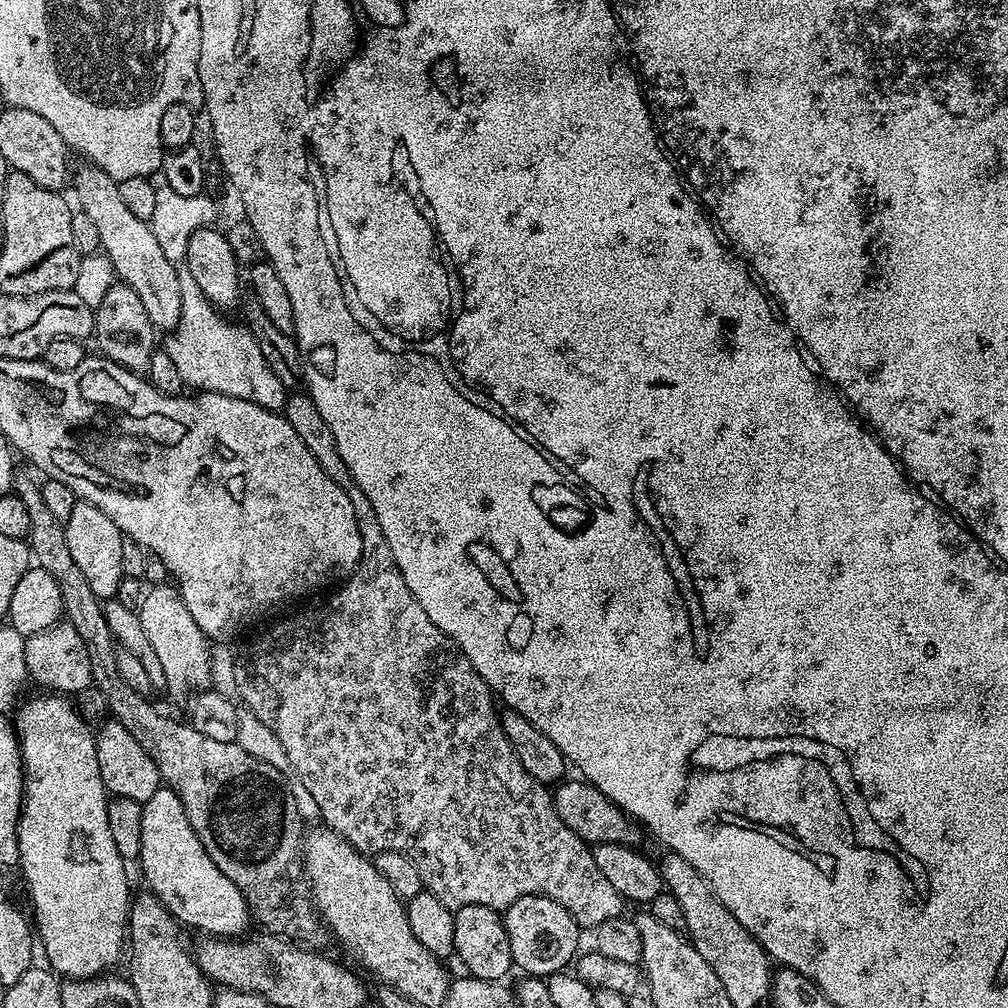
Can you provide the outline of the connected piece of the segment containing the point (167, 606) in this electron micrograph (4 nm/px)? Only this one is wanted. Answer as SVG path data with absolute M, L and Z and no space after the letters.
M170 584L149 587L147 596L138 610L142 630L157 651L158 662L166 677L165 689L174 697L185 698L197 687L196 679L202 680L211 670L210 642L182 602L178 588Z

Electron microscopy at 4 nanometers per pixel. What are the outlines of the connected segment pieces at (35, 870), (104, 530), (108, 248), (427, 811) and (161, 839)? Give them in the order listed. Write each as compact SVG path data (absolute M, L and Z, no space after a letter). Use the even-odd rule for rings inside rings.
M42 694L33 700L21 703L15 709L14 727L16 735L20 738L20 756L24 760L24 804L20 807L20 825L18 826L18 850L20 858L18 869L24 875L24 884L28 887L28 896L32 899L32 908L36 911L34 916L34 932L38 937L38 944L44 947L44 956L47 967L55 972L57 977L81 982L99 977L107 973L120 960L120 951L126 948L126 933L128 930L128 914L130 911L130 895L128 896L128 872L126 862L118 854L114 846L114 838L110 834L108 822L109 793L104 790L102 774L98 770L98 750L96 749L96 732L82 717L76 713L69 697L64 694Z
M80 500L74 506L70 518L63 521L63 525L70 554L74 557L74 563L82 569L90 590L94 590L94 594L101 602L113 599L126 575L126 569L124 569L126 537L120 527L110 518L106 518L106 514L98 510L98 506L85 500Z
M87 166L80 173L75 173L76 196L80 199L79 211L86 214L86 218L94 221L98 226L98 238L103 255L112 263L113 273L123 283L133 288L138 294L139 301L146 308L146 314L156 330L168 328L175 329L180 320L182 304L180 278L181 273L176 272L177 265L158 246L158 238L154 238L152 225L142 218L134 218L130 210L122 202L122 194L118 194L118 181L110 178L102 169Z
M293 391L293 396L291 393L287 397L282 409L283 415L287 416L290 426L298 430L298 438L307 442L310 454L318 458L318 466L322 466L322 470L326 470L326 474L334 478L334 482L338 482L342 490L346 490L346 498L350 498L354 505L358 530L362 534L362 554L355 570L341 583L345 584L341 586L340 592L334 593L325 604L320 604L317 608L308 608L297 616L288 616L285 620L278 621L237 658L236 667L232 670L232 680L236 683L237 694L244 699L243 707L257 715L278 736L287 757L290 758L290 766L298 770L298 778L302 778L306 790L310 790L314 802L318 802L318 810L327 827L346 838L350 846L369 858L375 858L380 852L406 854L414 862L414 866L418 866L418 874L422 874L425 889L433 892L446 907L455 910L462 906L490 906L503 910L523 896L545 896L565 908L584 930L594 930L602 922L621 915L626 907L624 897L618 894L618 890L614 890L614 886L610 886L610 882L606 882L602 870L598 870L592 857L592 848L582 838L578 838L578 834L574 834L574 830L570 830L570 826L566 826L562 818L558 818L549 785L538 782L538 778L531 776L526 766L522 766L510 738L506 738L500 725L500 712L492 689L478 674L478 670L474 670L474 666L458 645L446 633L438 630L434 622L430 622L426 610L422 610L418 598L414 598L410 586L406 586L406 578L402 578L402 570L398 570L398 562L394 562L390 542L386 542L386 534L382 534L382 526L378 526L378 514L374 514L374 506L370 506L370 498L366 498L362 486L354 482L350 466L342 462L342 454L338 454L338 442L334 442L334 434L330 426L326 426L326 418L318 414L318 406L314 406L307 391L298 391Z
M161 786L150 798L143 801L142 810L142 850L138 867L144 871L147 891L153 892L170 910L170 914L180 921L181 925L189 929L201 928L204 934L212 938L236 938L247 924L250 924L248 903L242 898L238 886L214 866L210 854L198 842L198 834L194 834L194 826L190 826L190 818L186 818L184 804L178 794L174 794L166 786Z

